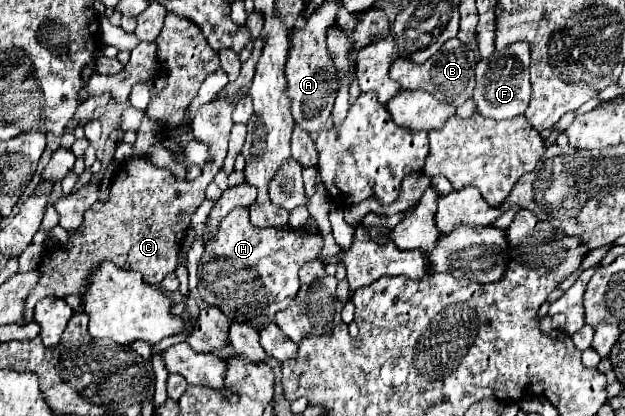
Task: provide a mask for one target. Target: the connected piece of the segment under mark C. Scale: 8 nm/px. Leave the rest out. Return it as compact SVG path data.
M242 86L238 94L206 102L198 108L192 126L194 126L194 138L208 144L212 162L202 168L202 176L198 180L186 180L178 182L170 170L154 168L148 160L126 160L118 166L114 184L110 190L110 200L106 204L94 204L90 210L84 212L86 232L78 230L70 234L70 244L56 246L44 250L42 264L38 270L42 270L42 278L38 280L38 286L30 292L30 298L26 300L24 310L24 322L32 320L34 304L40 298L46 296L72 296L72 294L84 294L90 272L98 268L100 262L108 260L118 268L132 268L144 274L146 282L158 284L166 274L174 272L178 264L178 252L180 244L184 240L184 232L190 226L190 220L196 212L196 208L204 200L204 190L212 182L214 174L222 168L226 148L228 148L228 134L232 128L232 112L236 108L236 102L246 96L250 86Z

